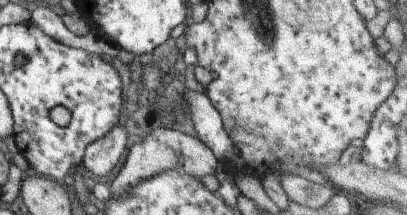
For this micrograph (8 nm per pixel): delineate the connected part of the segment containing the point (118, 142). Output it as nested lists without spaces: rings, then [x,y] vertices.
[[[117,125],[113,127],[103,138],[97,139],[95,142],[92,142],[85,151],[82,164],[86,168],[88,176],[95,179],[99,177],[104,177],[108,175],[109,172],[115,167],[121,154],[125,152],[127,148],[127,140],[129,140],[129,133],[124,126]]]

